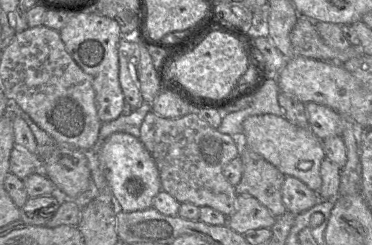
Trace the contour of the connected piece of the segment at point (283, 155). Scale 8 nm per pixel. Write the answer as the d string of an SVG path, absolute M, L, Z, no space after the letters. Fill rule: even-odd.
M273 114L250 116L242 124L241 142L242 147L248 147L261 155L285 176L298 178L315 192L321 188L320 165L325 158L325 152L322 140L309 127L297 127L283 116Z

